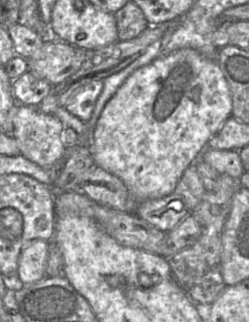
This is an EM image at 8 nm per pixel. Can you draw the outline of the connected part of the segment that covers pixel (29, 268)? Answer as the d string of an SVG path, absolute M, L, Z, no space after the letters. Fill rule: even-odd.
M34 239L24 246L18 258L18 276L24 285L46 277L48 253L49 241Z

